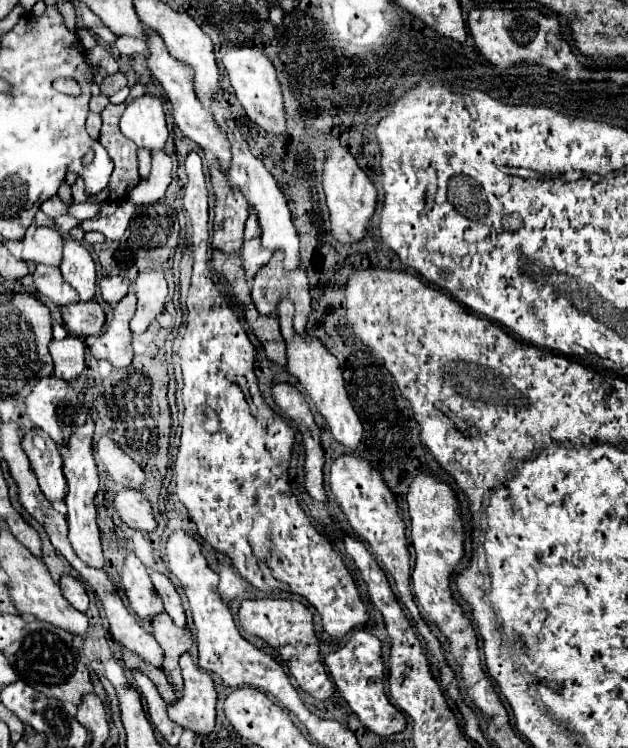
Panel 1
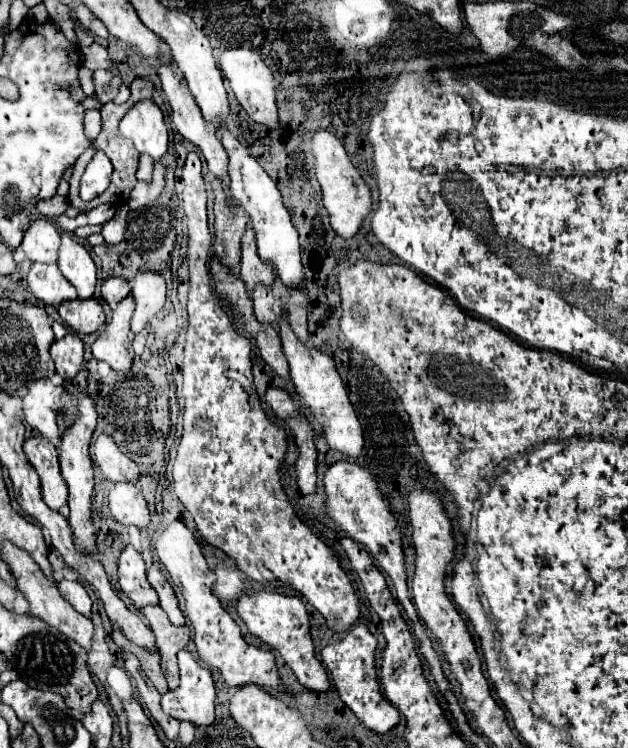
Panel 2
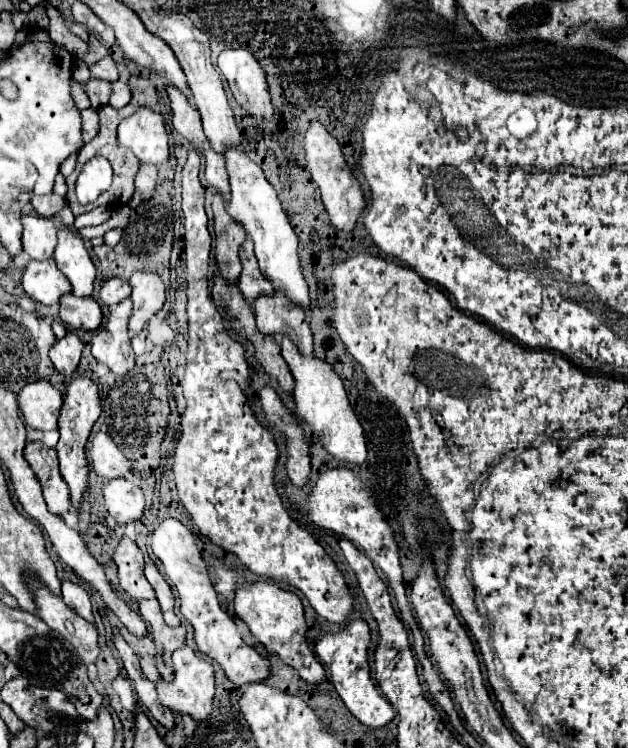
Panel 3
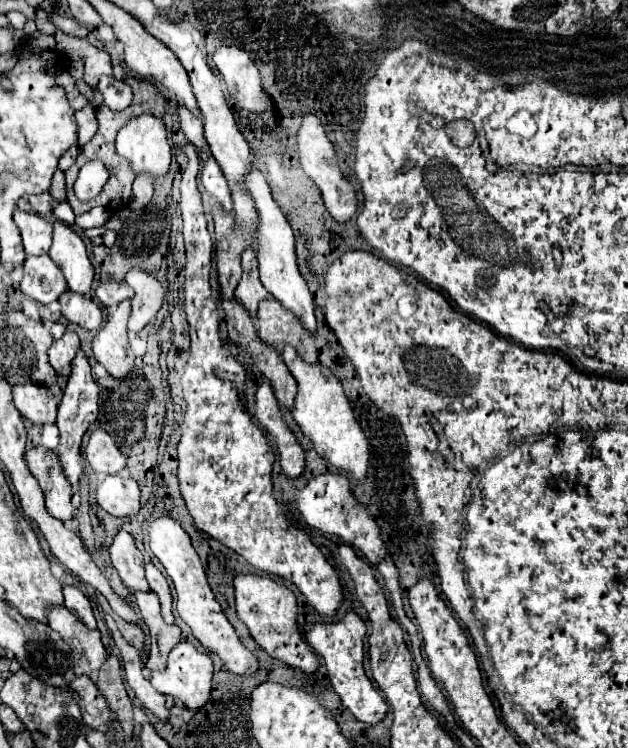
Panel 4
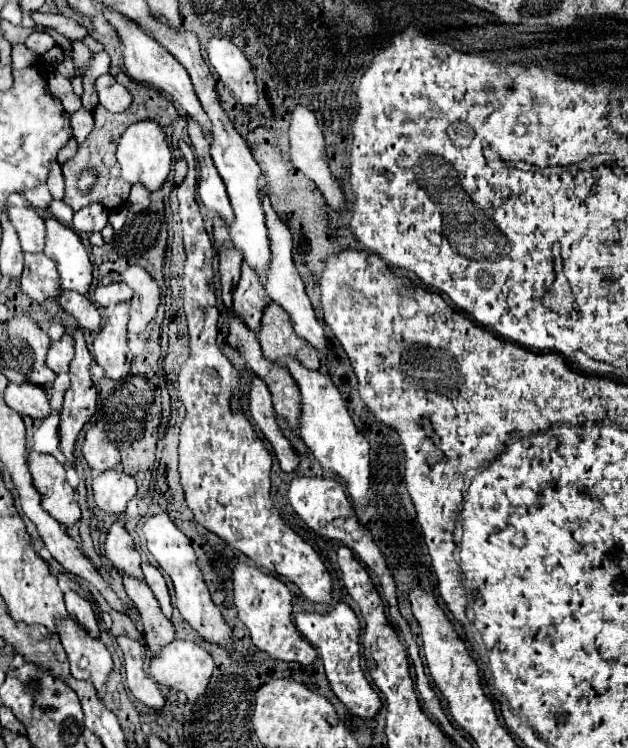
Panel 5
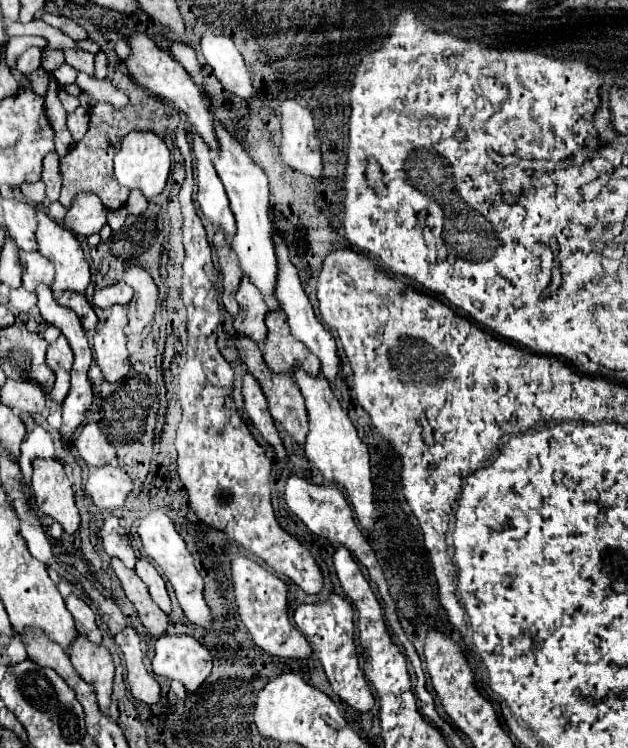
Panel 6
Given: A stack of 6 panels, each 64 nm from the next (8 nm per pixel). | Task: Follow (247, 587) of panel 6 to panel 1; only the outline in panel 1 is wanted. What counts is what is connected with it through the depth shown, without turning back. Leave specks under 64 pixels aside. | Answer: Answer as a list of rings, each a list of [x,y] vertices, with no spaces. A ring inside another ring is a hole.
[[[264,598],[264,600],[244,600],[238,612],[240,626],[258,638],[262,638],[268,646],[278,650],[280,658],[288,666],[290,674],[296,678],[298,686],[318,700],[328,700],[334,694],[334,684],[322,664],[320,658],[320,640],[314,634],[312,614],[310,610],[296,600],[278,600],[278,598]]]

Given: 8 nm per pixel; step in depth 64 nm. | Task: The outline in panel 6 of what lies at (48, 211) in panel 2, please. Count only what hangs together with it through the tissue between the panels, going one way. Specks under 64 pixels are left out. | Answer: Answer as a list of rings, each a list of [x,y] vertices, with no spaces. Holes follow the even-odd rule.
[[[36,182],[36,184],[22,184],[20,186],[22,194],[32,200],[34,204],[42,204],[46,200],[46,192],[44,192],[44,184],[42,182]]]

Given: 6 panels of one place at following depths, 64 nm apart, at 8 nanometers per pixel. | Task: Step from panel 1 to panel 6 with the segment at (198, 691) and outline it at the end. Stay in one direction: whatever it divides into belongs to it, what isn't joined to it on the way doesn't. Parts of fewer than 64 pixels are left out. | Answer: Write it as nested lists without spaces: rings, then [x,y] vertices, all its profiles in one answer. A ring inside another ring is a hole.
[[[178,634],[156,640],[156,654],[152,658],[152,672],[178,680],[188,694],[194,694],[212,670],[212,654],[196,638]]]

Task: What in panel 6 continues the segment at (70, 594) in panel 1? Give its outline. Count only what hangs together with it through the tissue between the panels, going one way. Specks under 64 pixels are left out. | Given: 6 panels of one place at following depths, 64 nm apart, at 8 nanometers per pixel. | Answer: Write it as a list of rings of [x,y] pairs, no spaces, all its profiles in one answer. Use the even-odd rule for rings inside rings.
[[[68,594],[66,598],[66,608],[70,610],[70,614],[74,616],[74,624],[76,624],[76,630],[84,636],[88,636],[88,640],[92,644],[100,644],[102,642],[102,634],[96,626],[96,620],[94,620],[94,612],[92,608],[80,600],[76,594]]]

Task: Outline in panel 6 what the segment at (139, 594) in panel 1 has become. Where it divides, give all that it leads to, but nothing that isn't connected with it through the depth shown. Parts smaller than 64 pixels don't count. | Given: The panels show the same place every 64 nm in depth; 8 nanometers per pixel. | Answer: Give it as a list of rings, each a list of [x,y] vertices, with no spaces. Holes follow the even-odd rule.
[[[108,516],[104,526],[102,526],[102,544],[108,556],[122,560],[128,568],[134,570],[136,564],[136,554],[130,546],[130,538],[128,532],[120,526],[120,520],[116,516]]]

